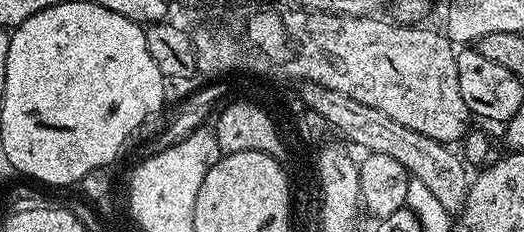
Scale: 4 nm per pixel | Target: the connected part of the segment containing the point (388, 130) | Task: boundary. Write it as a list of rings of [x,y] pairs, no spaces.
[[[301,84],[300,93],[304,96],[304,105],[317,118],[327,122],[341,124],[343,133],[351,135],[354,140],[362,142],[365,151],[390,155],[406,167],[406,171],[415,180],[420,181],[446,207],[450,215],[459,215],[466,203],[470,184],[470,169],[463,156],[456,153],[451,144],[435,141],[418,131],[410,131],[410,127],[402,127],[398,119],[390,119],[390,115],[378,111],[374,107],[366,107],[366,103],[358,103],[341,93],[329,93],[320,85]]]

